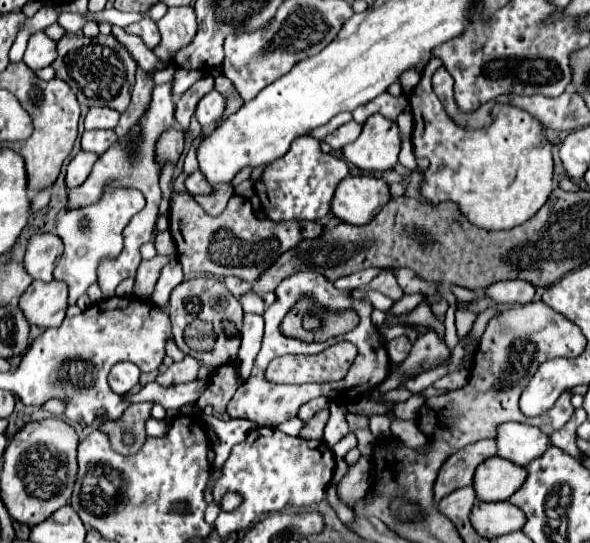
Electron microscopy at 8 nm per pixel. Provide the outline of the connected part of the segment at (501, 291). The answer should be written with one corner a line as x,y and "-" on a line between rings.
500,281
486,289
486,297
498,305
524,305
530,303
536,289
528,281

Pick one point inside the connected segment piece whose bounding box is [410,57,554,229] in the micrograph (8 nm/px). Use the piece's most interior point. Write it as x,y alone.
498,177

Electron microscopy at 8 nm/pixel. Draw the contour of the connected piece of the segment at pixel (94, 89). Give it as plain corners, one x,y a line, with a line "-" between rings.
66,33
58,41
58,57
52,67
56,71
56,77
66,81
76,93
80,105
104,105
116,109
118,113
126,111
138,65
128,53
128,49
120,41
116,41
114,35
98,35
94,39
88,39
84,33

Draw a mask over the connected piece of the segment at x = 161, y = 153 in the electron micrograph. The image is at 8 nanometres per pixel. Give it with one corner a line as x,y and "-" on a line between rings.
170,129
166,133
166,141
158,141
158,157
160,157
160,165
164,165
166,161
176,163
182,151
182,135
180,129

